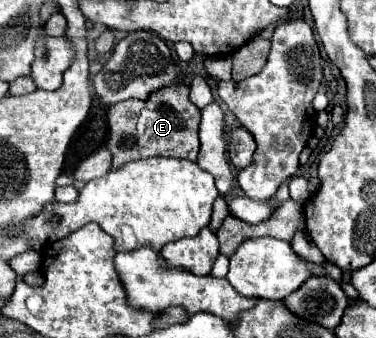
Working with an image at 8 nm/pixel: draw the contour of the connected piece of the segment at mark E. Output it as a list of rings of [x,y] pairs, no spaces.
[[[171,84],[169,88],[157,90],[149,100],[123,100],[109,108],[109,142],[107,148],[113,154],[113,168],[119,168],[127,162],[151,158],[151,156],[169,156],[169,158],[187,158],[197,160],[199,154],[199,108],[189,100],[187,84]]]

